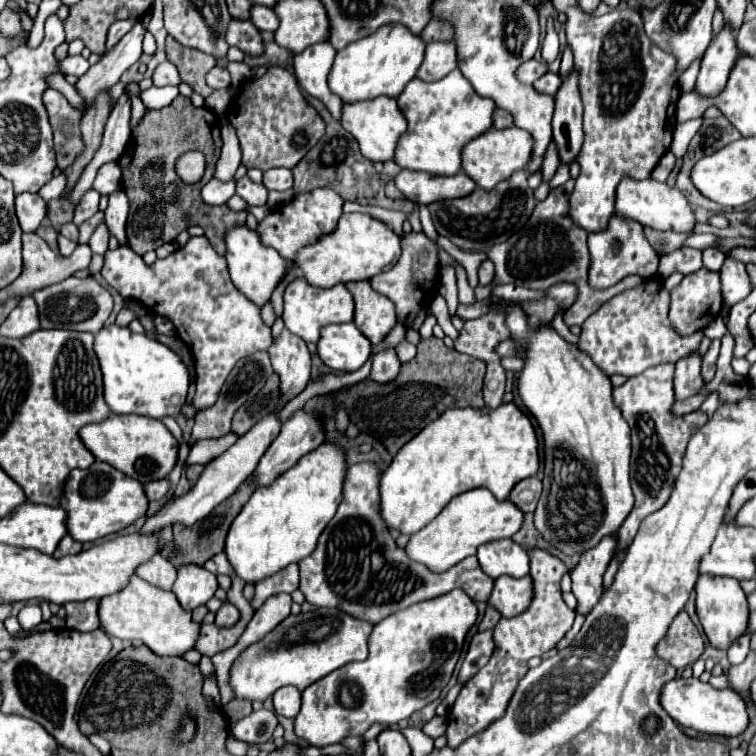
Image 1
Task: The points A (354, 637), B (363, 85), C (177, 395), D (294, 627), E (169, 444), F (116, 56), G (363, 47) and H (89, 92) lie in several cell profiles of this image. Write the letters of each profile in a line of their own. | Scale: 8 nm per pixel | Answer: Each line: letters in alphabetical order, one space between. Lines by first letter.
A D
B G
C
E
F H

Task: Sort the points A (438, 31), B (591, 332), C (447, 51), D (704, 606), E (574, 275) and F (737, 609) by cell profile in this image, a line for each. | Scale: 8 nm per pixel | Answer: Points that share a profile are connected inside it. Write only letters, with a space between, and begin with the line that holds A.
A
B
C
D F
E

